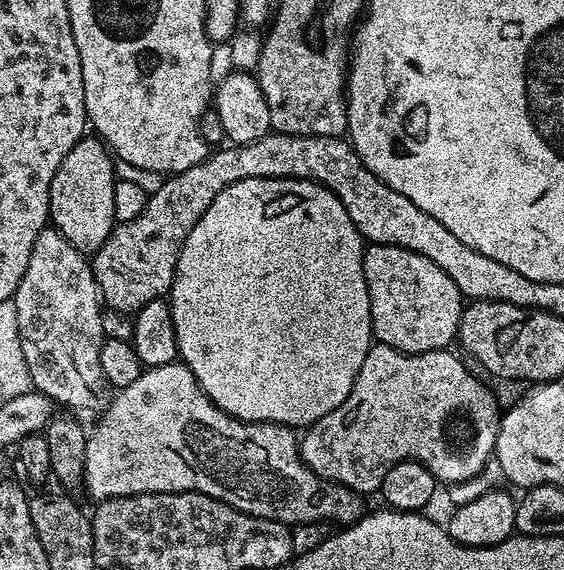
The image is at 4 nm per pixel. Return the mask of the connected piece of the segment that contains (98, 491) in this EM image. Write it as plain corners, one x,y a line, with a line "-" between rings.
175,361
168,365
159,367
148,367
143,370
132,385
121,388
118,395
109,400
105,408
102,420
98,423
95,431
89,432
86,441
86,452
84,453
84,484
86,491
94,498
94,501
103,499
115,499
116,497
128,497
129,495
143,495
144,493
180,493
181,491
195,491
216,497
236,509
240,509
249,515
274,519
277,523
293,525
295,523
321,523
329,521
334,525
349,525
362,518
364,514
363,496
358,492
342,487
338,483
331,483
329,479
321,479
318,474
310,468
307,463
302,462
302,452
300,450
300,439
296,434
295,428
286,427
283,423
245,423
243,419
234,419
228,413
224,413
214,402
207,397
200,389
194,374
186,368
186,364

